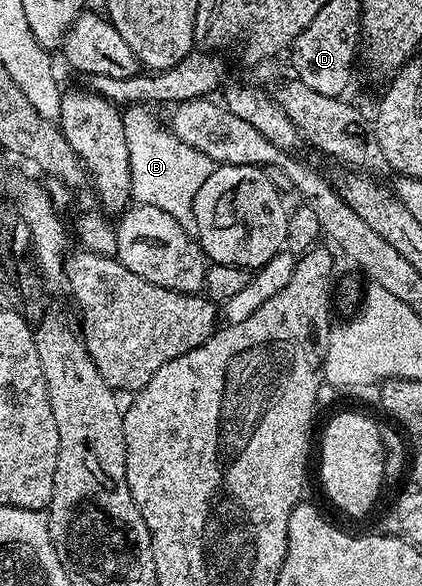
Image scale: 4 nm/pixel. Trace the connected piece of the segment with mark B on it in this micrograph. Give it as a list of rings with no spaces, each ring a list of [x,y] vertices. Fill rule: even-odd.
[[[147,104],[129,105],[123,110],[126,147],[130,151],[131,200],[166,211],[188,233],[195,234],[194,199],[198,187],[210,179],[214,163],[193,145],[178,140],[171,131],[156,122]]]

